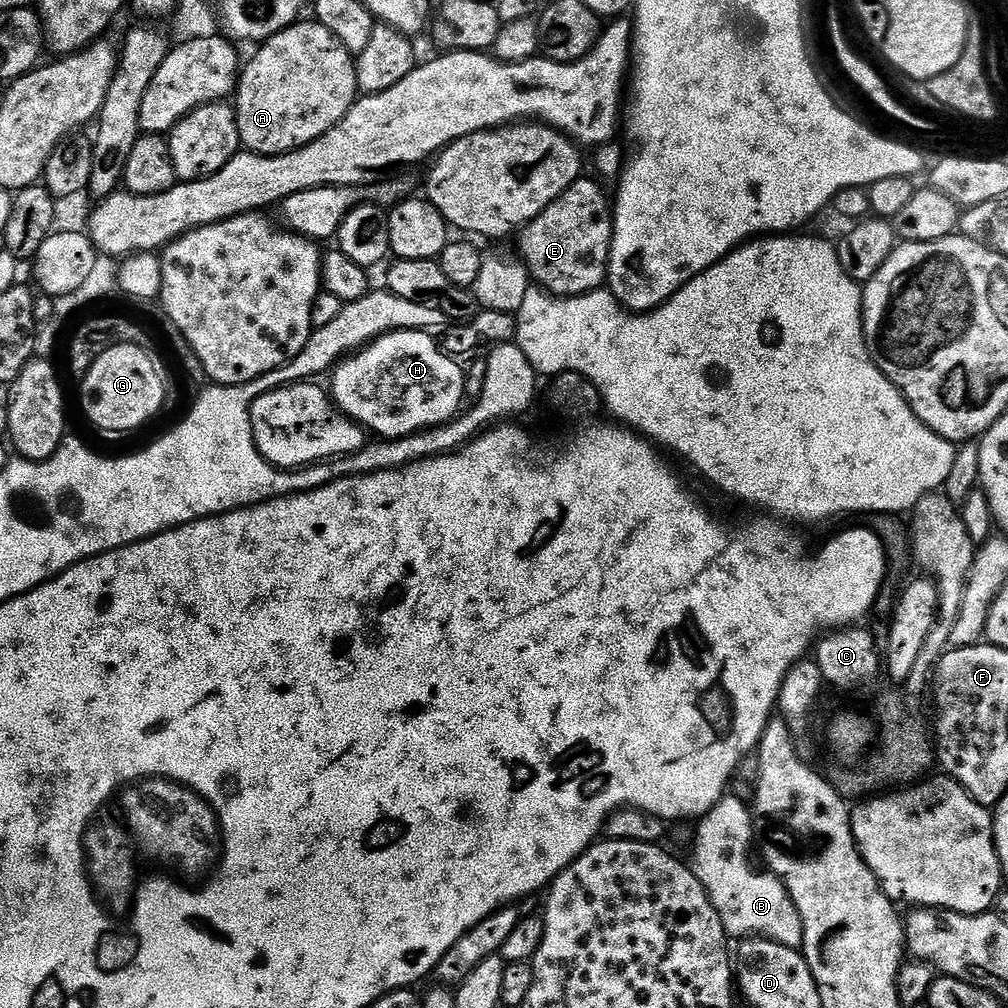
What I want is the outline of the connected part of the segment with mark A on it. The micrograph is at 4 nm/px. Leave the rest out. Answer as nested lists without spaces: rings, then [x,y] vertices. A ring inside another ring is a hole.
[[[301,19],[299,22],[292,24],[290,27],[283,29],[280,33],[274,34],[268,40],[265,40],[255,50],[249,60],[243,65],[242,71],[238,76],[238,83],[234,93],[234,111],[236,113],[236,125],[238,126],[238,134],[240,135],[241,145],[247,151],[256,152],[259,156],[281,156],[283,152],[292,152],[296,148],[306,146],[310,142],[314,142],[314,138],[318,138],[322,134],[326,134],[326,130],[330,130],[330,126],[334,126],[344,117],[350,110],[350,106],[355,104],[358,99],[358,89],[356,87],[356,61],[353,53],[346,50],[346,46],[342,46],[342,42],[338,42],[338,38],[334,38],[334,34],[330,34],[330,30],[326,30],[326,26],[317,24],[315,19]]]

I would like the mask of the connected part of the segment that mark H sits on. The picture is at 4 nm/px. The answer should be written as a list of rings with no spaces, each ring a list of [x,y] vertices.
[[[423,329],[389,332],[380,336],[368,352],[339,367],[335,384],[337,400],[348,413],[367,421],[373,435],[396,439],[412,436],[430,428],[443,427],[459,415],[460,406],[466,400],[467,373],[463,365],[460,366],[457,359],[444,352],[431,336]]]

